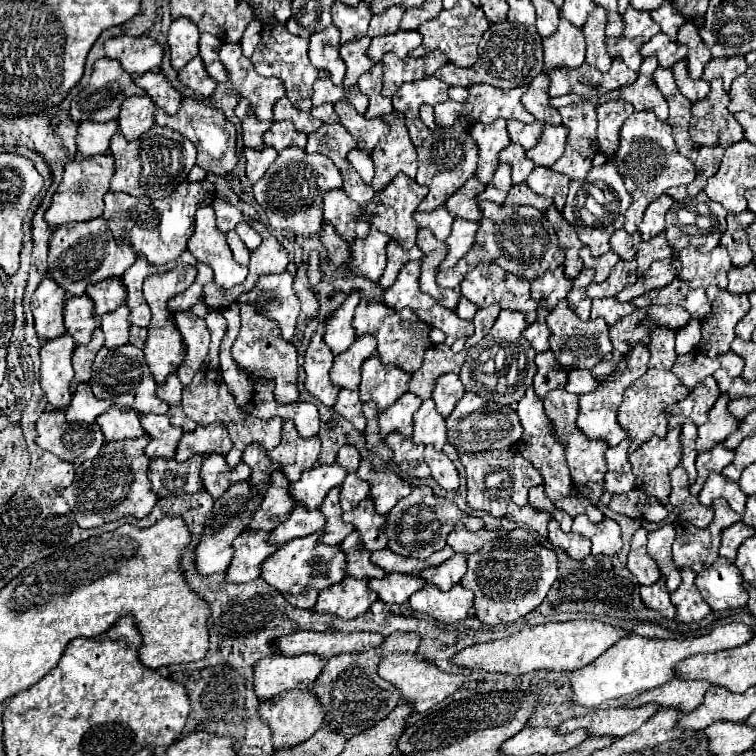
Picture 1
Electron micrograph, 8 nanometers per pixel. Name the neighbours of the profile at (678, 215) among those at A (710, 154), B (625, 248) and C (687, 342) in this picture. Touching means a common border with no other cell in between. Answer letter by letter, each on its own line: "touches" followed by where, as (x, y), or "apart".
A: touches (697, 194)
B: apart
C: apart

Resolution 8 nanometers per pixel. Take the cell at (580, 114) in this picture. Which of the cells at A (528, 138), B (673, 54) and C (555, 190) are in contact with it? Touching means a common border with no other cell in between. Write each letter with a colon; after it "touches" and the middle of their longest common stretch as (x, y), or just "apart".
A: apart
B: apart
C: touches (561, 172)

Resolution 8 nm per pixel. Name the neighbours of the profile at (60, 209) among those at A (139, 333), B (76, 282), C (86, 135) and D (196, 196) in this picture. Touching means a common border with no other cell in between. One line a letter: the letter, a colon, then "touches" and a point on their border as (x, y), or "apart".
A: apart
B: touches (78, 222)
C: touches (94, 154)
D: touches (103, 202)

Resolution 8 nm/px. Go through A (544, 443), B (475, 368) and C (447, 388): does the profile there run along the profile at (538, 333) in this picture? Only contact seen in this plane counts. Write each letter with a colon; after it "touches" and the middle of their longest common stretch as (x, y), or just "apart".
A: apart
B: touches (528, 340)
C: apart

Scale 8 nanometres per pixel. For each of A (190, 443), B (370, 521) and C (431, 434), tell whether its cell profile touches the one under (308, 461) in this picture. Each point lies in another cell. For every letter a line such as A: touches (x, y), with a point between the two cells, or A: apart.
A: apart
B: apart
C: apart

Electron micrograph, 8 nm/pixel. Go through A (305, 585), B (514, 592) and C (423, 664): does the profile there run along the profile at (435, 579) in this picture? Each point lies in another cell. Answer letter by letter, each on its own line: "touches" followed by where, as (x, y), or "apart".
A: apart
B: touches (465, 570)
C: apart

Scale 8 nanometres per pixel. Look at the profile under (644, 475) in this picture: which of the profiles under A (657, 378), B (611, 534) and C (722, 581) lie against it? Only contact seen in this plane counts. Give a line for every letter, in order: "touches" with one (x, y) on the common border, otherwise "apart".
A: touches (643, 444)
B: apart
C: apart

